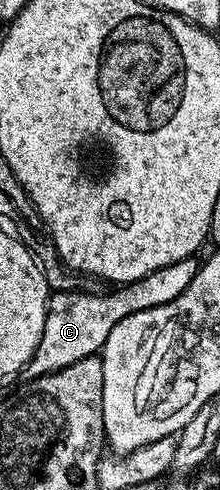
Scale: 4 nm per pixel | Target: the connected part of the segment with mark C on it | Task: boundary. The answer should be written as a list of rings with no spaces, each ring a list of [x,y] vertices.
[[[196,257],[184,258],[175,264],[167,264],[134,282],[124,283],[123,288],[113,288],[110,294],[81,294],[80,289],[58,290],[50,293],[48,310],[42,339],[35,348],[34,355],[23,371],[26,379],[47,376],[75,364],[75,360],[92,358],[105,346],[107,336],[119,320],[128,314],[159,308],[159,304],[171,304],[195,280],[199,262]]]

